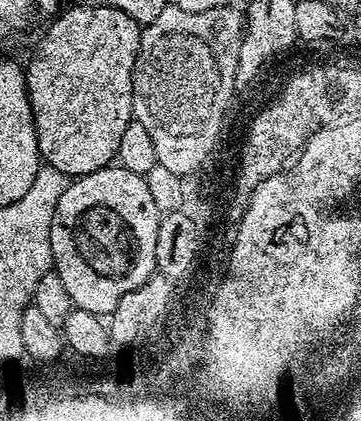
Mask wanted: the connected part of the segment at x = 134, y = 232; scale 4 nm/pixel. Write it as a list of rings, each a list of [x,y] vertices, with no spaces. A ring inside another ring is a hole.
[[[108,166],[93,174],[72,179],[65,194],[61,194],[61,202],[57,202],[49,234],[53,271],[61,278],[61,282],[65,282],[65,290],[69,290],[72,305],[93,313],[96,318],[106,317],[113,312],[125,294],[137,290],[151,276],[156,275],[155,259],[160,219],[160,210],[149,194],[149,186],[146,185],[144,177],[129,170]]]

